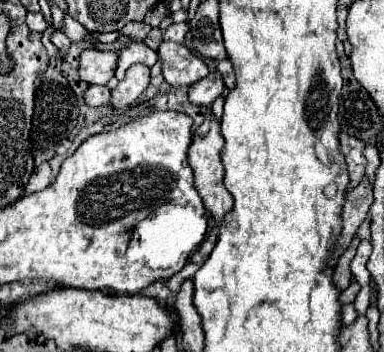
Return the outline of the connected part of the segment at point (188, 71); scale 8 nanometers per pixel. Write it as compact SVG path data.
M163 41L158 48L158 56L164 60L162 76L170 86L190 86L208 74L206 62L194 56L184 44Z

